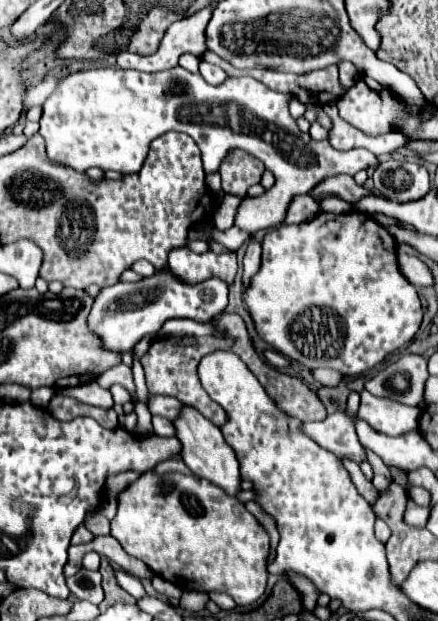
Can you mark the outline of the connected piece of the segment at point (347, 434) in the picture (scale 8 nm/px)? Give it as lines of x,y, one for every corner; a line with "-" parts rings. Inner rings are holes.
333,412
321,422
303,422
301,430
305,430
305,434
309,434
309,438
313,438
319,446
337,456
347,456
355,462
365,458
363,448
357,442
357,432
353,430
353,418
347,418
347,414

